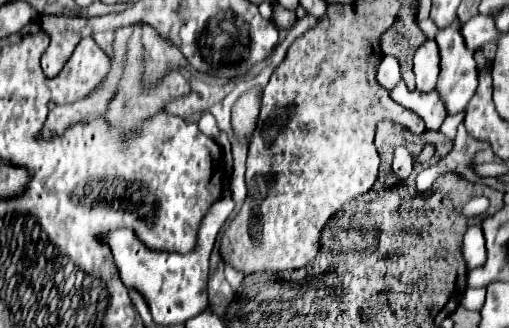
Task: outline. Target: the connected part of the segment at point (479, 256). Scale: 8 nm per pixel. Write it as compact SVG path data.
M480 226L468 228L468 232L464 236L462 254L464 254L468 270L480 268L486 262L486 240L484 240L484 234L482 234Z

